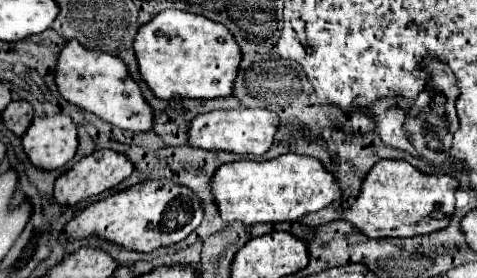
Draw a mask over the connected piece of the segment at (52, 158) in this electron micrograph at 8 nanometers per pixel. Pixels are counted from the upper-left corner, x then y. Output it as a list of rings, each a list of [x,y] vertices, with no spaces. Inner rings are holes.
[[[66,115],[34,117],[22,137],[22,147],[34,167],[44,171],[60,169],[76,153],[76,125]]]

